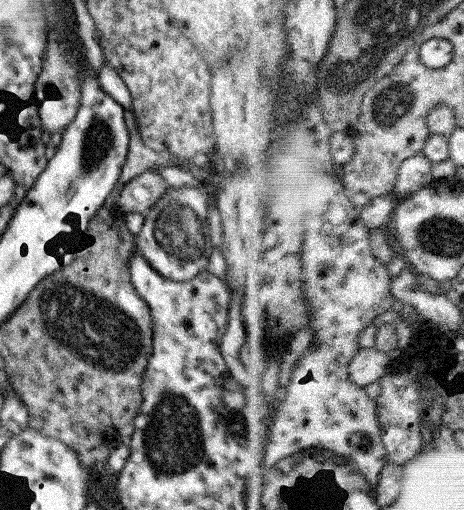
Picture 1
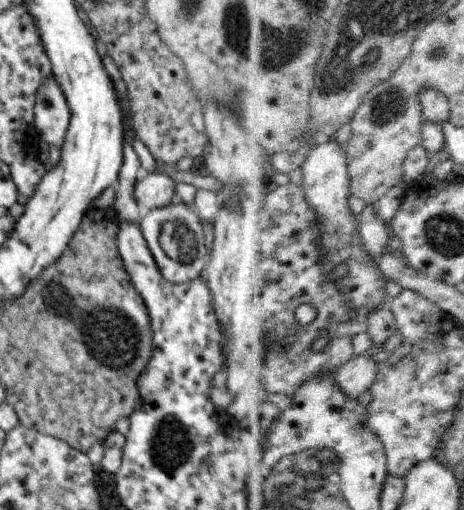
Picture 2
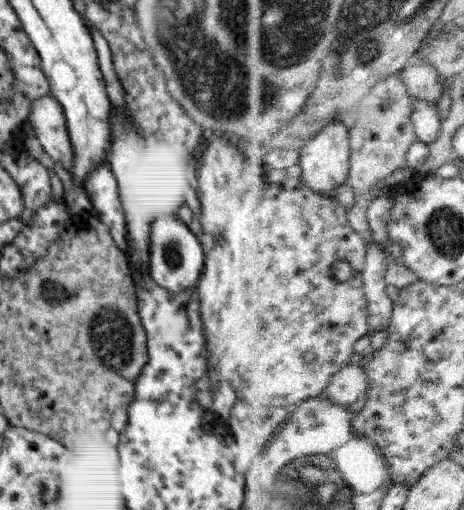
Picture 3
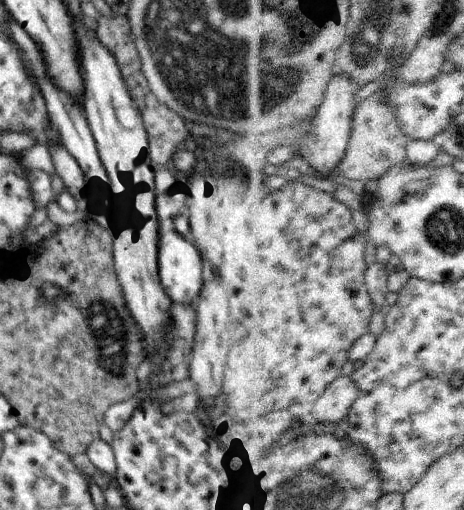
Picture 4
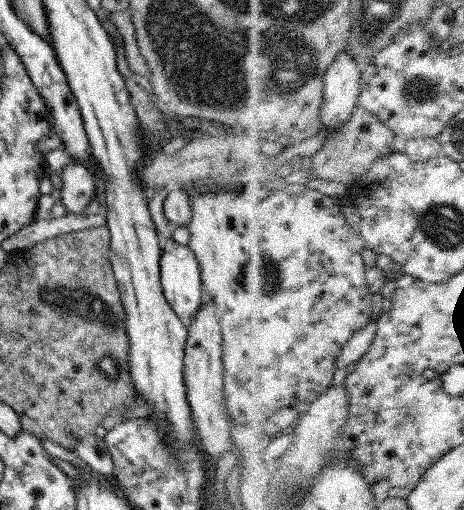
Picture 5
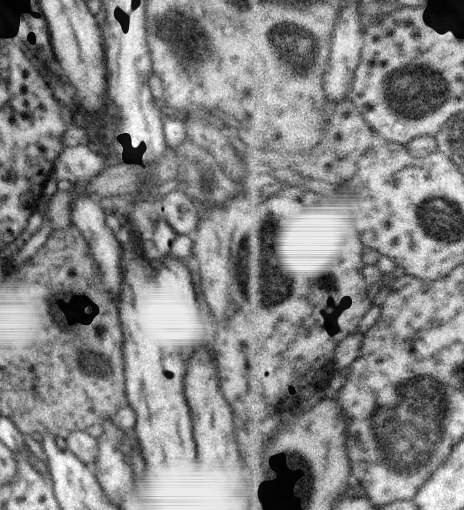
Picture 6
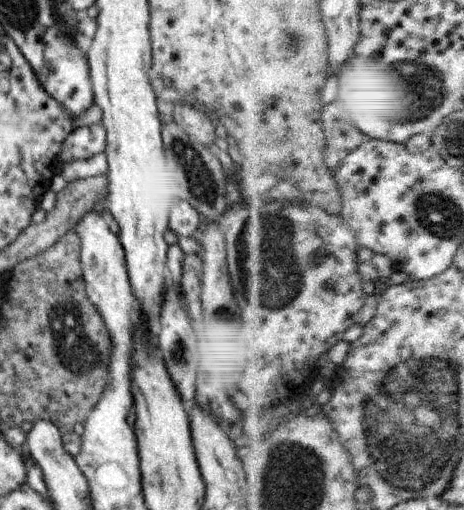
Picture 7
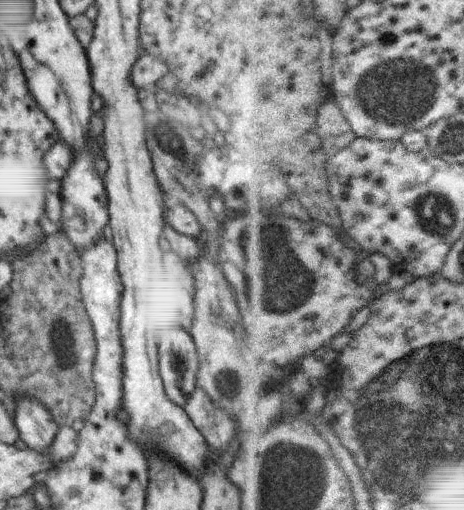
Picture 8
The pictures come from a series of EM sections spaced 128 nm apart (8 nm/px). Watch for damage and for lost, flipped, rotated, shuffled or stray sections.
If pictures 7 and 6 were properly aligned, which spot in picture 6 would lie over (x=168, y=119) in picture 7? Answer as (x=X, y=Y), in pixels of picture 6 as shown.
(x=168, y=119)

